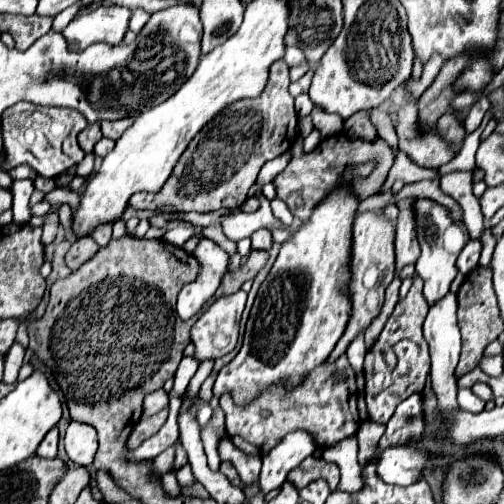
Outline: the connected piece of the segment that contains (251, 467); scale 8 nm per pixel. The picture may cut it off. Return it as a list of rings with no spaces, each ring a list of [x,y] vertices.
[[[224,439],[224,441],[220,443],[220,457],[222,457],[222,459],[228,459],[228,461],[236,467],[240,479],[242,479],[246,485],[258,481],[260,467],[262,467],[262,461],[260,461],[258,455],[246,455],[244,451],[236,449],[230,439]]]

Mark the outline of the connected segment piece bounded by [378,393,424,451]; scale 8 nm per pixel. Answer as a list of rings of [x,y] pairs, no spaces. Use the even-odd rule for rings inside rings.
[[[414,393],[408,399],[404,399],[394,415],[390,417],[390,421],[386,423],[386,433],[380,439],[378,451],[384,451],[388,447],[398,447],[404,441],[408,441],[410,437],[420,439],[424,431],[424,423],[422,423],[422,395]]]

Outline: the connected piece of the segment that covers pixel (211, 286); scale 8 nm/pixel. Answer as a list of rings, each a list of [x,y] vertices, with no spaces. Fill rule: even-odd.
[[[202,239],[194,257],[200,263],[200,275],[194,283],[184,285],[178,295],[178,315],[190,319],[200,311],[200,307],[214,295],[220,285],[222,275],[228,271],[228,253],[216,243]]]

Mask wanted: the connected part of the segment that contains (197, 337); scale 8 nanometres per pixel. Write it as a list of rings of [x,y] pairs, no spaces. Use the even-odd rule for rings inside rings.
[[[238,291],[214,301],[190,331],[194,359],[218,359],[230,353],[238,341],[238,323],[246,305],[246,293]]]

